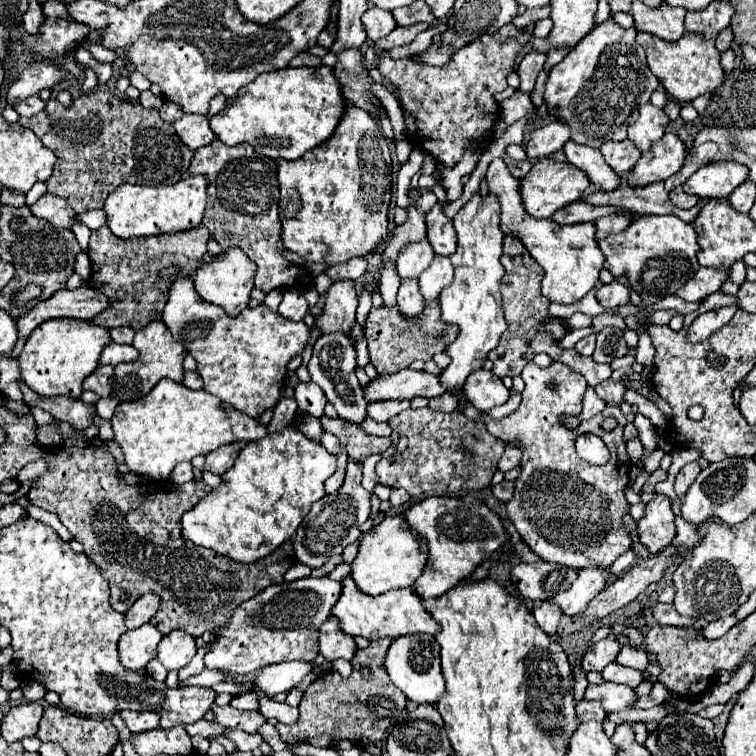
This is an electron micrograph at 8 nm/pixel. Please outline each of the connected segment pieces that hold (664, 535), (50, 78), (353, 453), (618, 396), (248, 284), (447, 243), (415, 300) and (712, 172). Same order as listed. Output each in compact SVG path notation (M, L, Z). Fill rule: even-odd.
M656 494L652 502L646 504L646 512L638 522L638 534L644 546L650 548L650 552L658 552L662 548L660 540L672 542L676 536L674 526L674 514L670 508L670 500L664 494Z
M48 60L34 62L30 68L26 68L20 78L10 86L8 90L8 104L16 106L22 100L38 94L42 88L52 88L62 80L60 70L54 64L48 64Z
M320 418L324 432L334 434L346 448L350 460L362 464L368 456L372 454L382 454L392 446L390 438L380 438L380 436L370 436L364 430L360 430L356 424L346 422L342 418Z
M608 378L608 380L604 380L602 384L598 384L594 390L596 390L596 394L598 394L608 406L620 406L620 404L624 402L624 392L626 392L626 388L624 388L624 384L622 384L620 380Z
M228 248L222 250L212 258L212 262L202 264L196 274L192 276L194 286L198 294L212 304L222 306L230 316L240 314L248 302L250 302L250 292L254 290L254 276L256 276L256 264L248 260L248 256L240 248Z
M434 204L434 208L426 214L426 228L430 246L438 256L450 256L456 250L456 232L452 220L442 212L442 204Z
M402 280L398 288L398 310L402 312L402 316L408 320L416 320L418 316L422 316L424 306L426 306L426 300L418 290L418 282Z
M710 162L694 172L682 186L686 194L700 198L728 198L728 194L746 180L748 168L738 162Z

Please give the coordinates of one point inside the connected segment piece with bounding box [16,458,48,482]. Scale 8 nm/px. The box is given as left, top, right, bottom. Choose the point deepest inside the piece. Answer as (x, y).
(34, 469)

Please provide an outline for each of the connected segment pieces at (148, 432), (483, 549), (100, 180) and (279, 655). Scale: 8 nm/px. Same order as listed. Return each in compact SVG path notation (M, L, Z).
M168 378L160 380L140 400L120 402L112 416L114 440L120 444L130 472L152 480L166 480L180 462L192 462L198 454L208 454L222 444L236 440L260 440L268 432L258 420L222 404L204 390L190 390Z
M430 496L412 504L402 516L408 520L410 528L428 540L428 562L422 576L414 582L414 590L422 600L438 598L454 584L468 578L482 560L486 560L508 540L498 514L474 496Z
M96 88L88 96L72 100L70 106L50 100L40 114L18 122L34 130L44 146L58 156L46 186L50 194L64 198L74 212L102 208L106 196L122 184L174 184L182 180L194 154L178 138L172 124L158 116L158 110L146 110L140 102L112 96L106 88Z
M310 576L296 582L272 584L234 610L230 624L220 628L216 644L204 656L206 668L228 670L242 676L284 660L314 662L318 656L318 628L330 618L338 596L342 596L342 584L328 578Z

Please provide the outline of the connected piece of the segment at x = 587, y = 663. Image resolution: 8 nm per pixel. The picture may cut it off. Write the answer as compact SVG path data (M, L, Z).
M612 638L600 640L598 644L594 644L594 646L584 654L584 658L582 658L582 668L584 668L586 672L590 672L590 670L600 672L604 666L608 666L610 662L616 660L618 652L620 652L620 642L618 642L616 638L614 638L614 640L612 640Z

